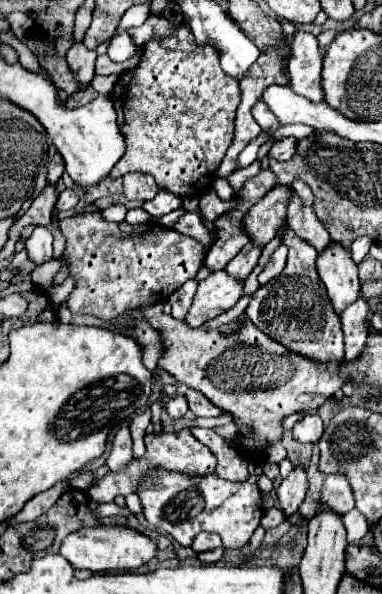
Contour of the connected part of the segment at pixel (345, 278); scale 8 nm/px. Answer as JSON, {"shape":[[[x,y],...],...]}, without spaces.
{"shape":[[[338,242],[328,244],[316,260],[316,268],[320,274],[320,280],[324,282],[328,290],[328,298],[334,306],[334,310],[340,314],[350,300],[358,298],[360,280],[356,262],[352,260],[350,248],[344,248]]]}

